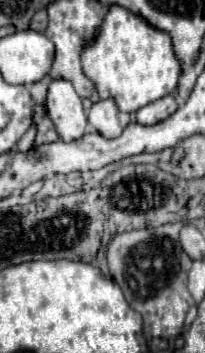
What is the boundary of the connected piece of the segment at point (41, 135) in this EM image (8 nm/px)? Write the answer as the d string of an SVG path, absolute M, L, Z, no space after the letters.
M36 103L34 105L34 125L36 125L36 139L34 139L34 147L40 147L44 143L54 143L58 141L58 133L54 129L52 119L46 113L46 105L44 103Z

